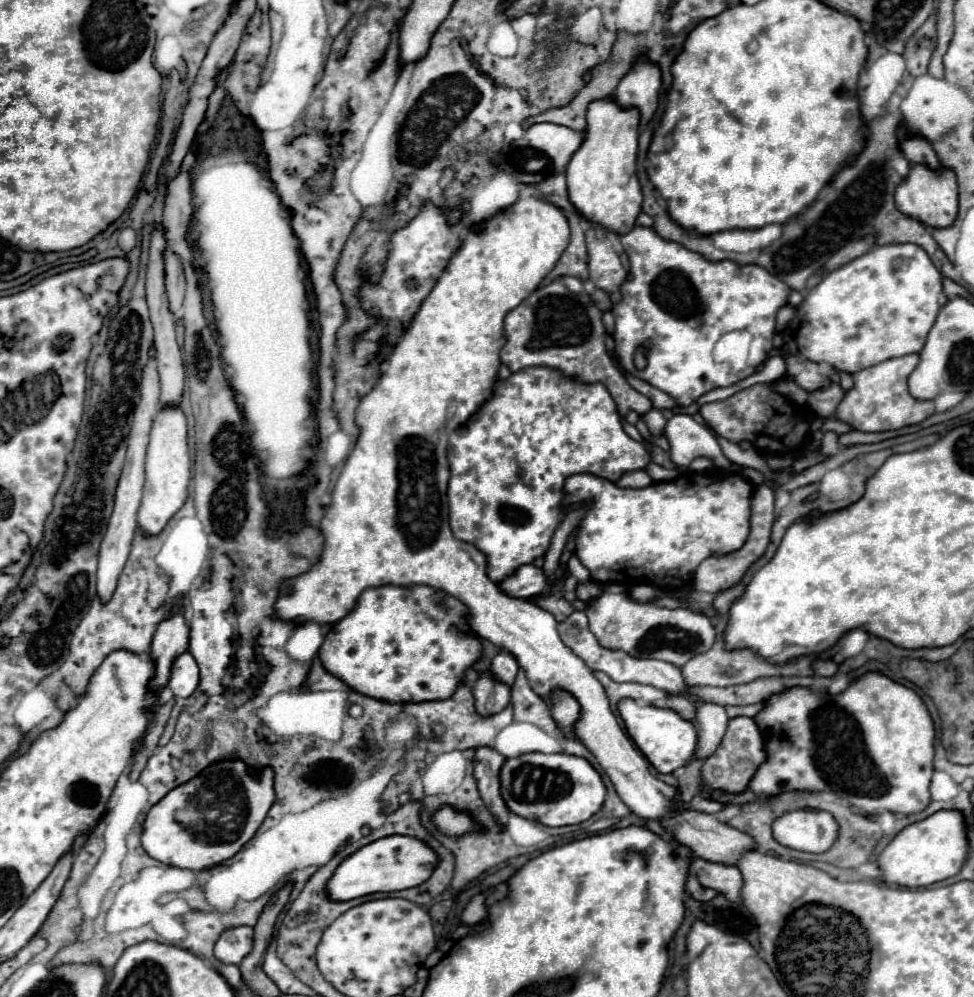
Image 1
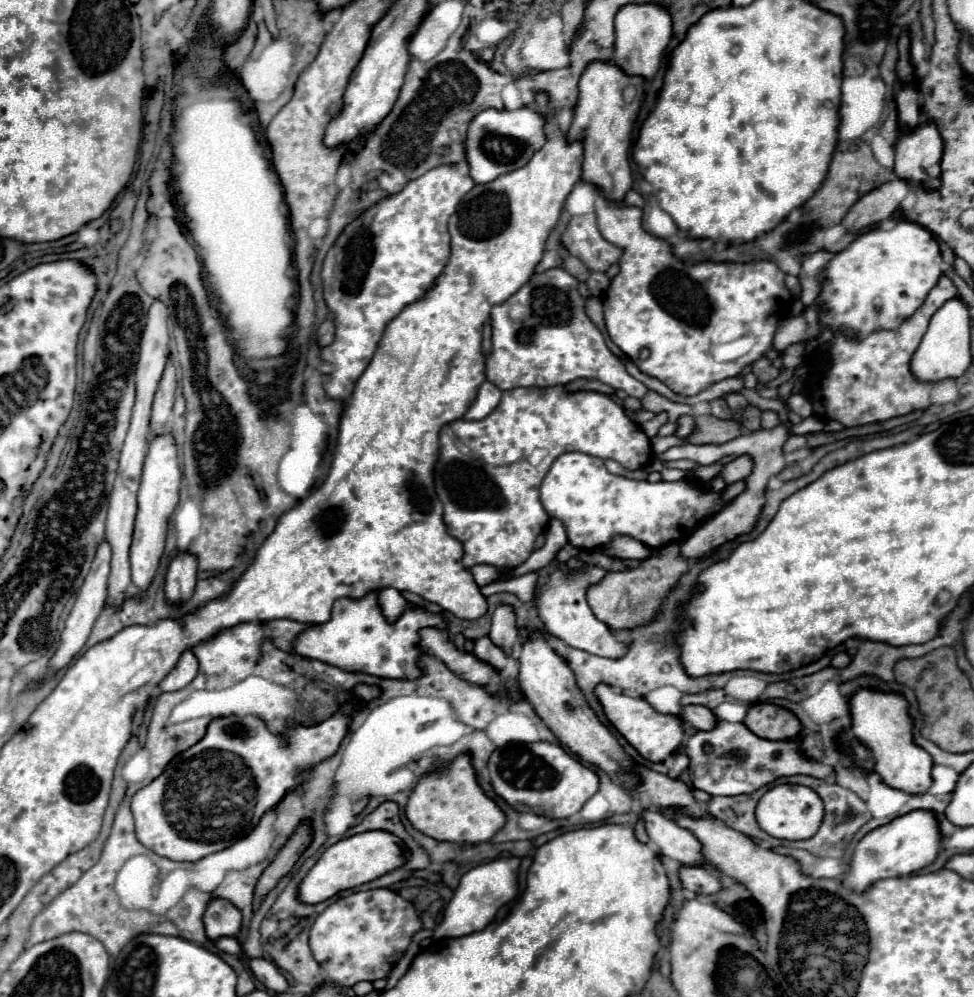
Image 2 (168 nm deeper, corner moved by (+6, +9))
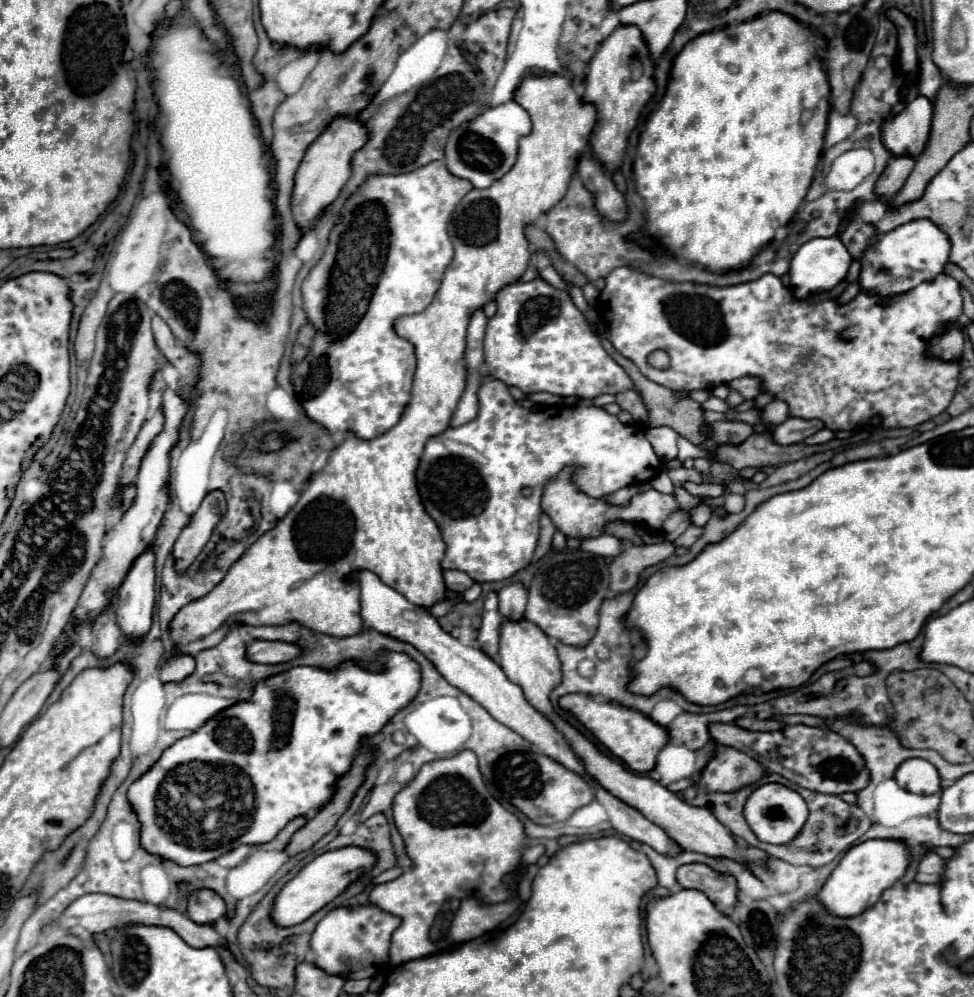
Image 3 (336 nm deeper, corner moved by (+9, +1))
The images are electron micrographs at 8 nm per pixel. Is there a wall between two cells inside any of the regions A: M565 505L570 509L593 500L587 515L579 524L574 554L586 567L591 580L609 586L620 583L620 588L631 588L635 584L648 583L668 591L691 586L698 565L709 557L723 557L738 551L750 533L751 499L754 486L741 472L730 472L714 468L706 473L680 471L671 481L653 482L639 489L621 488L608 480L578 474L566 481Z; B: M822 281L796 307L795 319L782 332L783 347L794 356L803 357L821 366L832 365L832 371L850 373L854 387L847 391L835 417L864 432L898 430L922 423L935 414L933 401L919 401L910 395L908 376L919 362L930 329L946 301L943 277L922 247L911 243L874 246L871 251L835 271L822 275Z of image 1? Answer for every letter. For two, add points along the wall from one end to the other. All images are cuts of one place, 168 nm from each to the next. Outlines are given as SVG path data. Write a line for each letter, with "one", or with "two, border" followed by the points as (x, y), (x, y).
A: one
B: two, border (918, 354), (914, 352), (888, 358), (862, 368), (851, 375)

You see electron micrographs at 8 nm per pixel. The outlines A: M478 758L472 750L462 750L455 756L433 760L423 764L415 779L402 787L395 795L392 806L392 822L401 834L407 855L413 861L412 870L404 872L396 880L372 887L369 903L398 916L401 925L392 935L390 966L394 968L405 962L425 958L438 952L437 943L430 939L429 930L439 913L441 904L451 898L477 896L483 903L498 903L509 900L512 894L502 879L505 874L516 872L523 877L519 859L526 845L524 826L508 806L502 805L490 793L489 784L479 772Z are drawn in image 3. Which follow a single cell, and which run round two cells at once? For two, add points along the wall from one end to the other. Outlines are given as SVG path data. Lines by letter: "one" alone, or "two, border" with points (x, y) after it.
A: one

